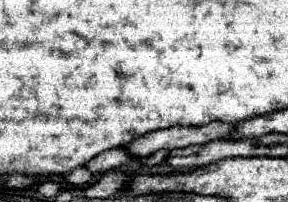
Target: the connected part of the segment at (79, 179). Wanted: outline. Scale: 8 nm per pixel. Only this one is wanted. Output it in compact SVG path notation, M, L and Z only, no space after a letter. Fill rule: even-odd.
M75 169L73 173L65 175L63 179L73 183L73 185L87 185L93 181L93 173L89 173L89 169Z

